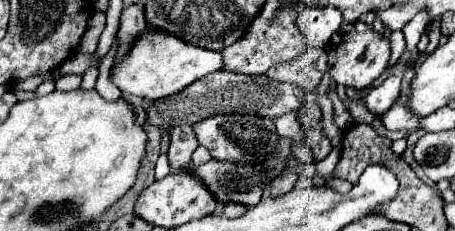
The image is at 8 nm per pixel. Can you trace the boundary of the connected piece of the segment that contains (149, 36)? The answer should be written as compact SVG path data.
M144 29L138 41L134 43L132 51L126 55L126 59L114 67L110 79L124 93L132 93L154 101L178 93L186 89L190 83L194 83L196 79L208 73L216 73L220 69L224 69L224 57L218 51L208 51L208 49L188 45L158 29Z

